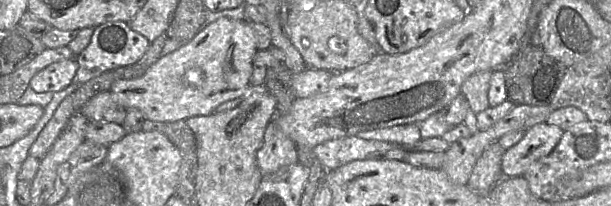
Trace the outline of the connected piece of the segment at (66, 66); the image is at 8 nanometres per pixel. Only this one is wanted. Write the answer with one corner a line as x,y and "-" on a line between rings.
76,57
52,63
34,75
29,86
37,93
58,92
67,88
78,70

